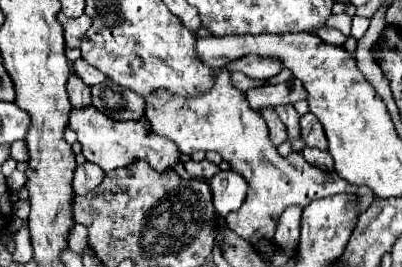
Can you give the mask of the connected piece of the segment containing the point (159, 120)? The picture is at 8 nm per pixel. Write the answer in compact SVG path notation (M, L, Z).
M227 69L217 71L213 87L207 93L197 97L179 97L165 89L149 93L145 117L151 123L151 129L171 139L181 153L191 155L193 151L217 151L231 165L235 173L239 173L249 189L243 205L225 217L225 223L239 237L249 241L253 247L263 239L271 239L275 235L277 221L289 205L307 207L311 201L337 195L337 193L357 193L357 185L349 185L341 181L335 171L321 171L305 161L301 153L289 153L281 157L273 143L269 141L267 125L259 111L251 109L245 93L231 85L231 73Z

